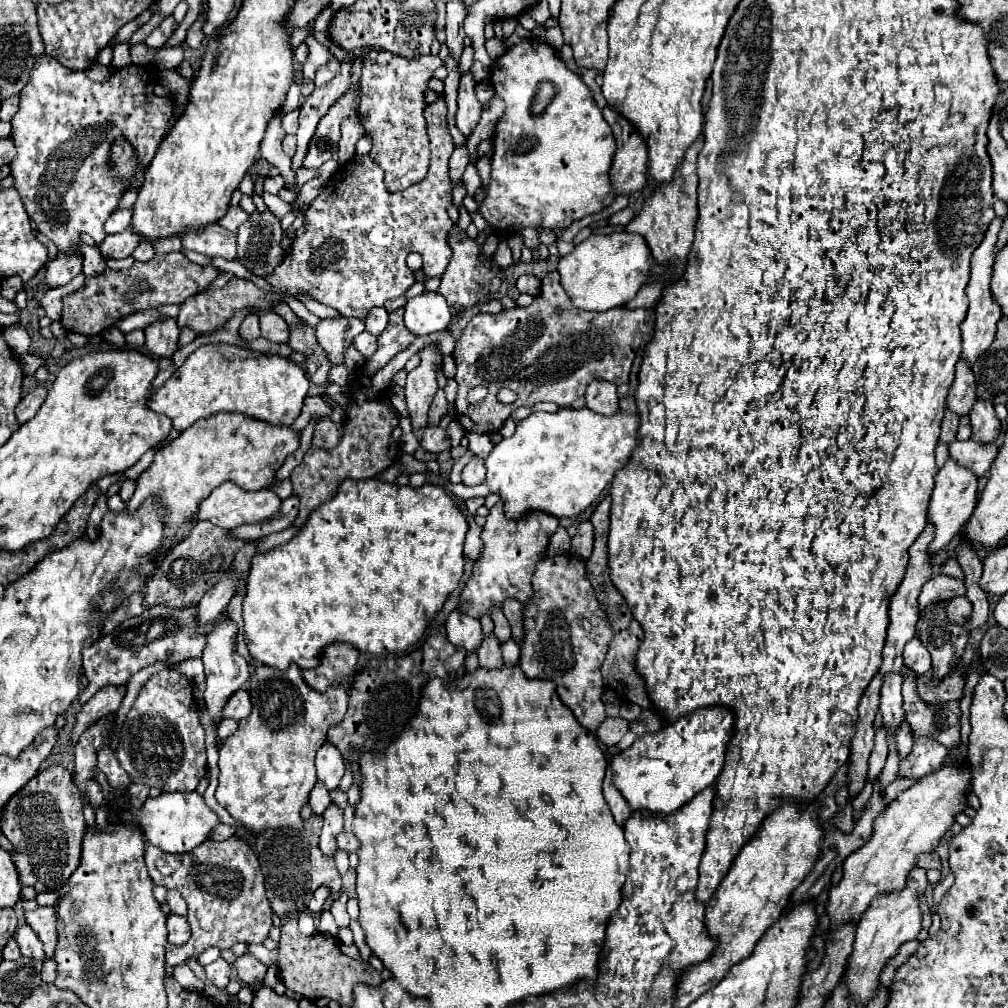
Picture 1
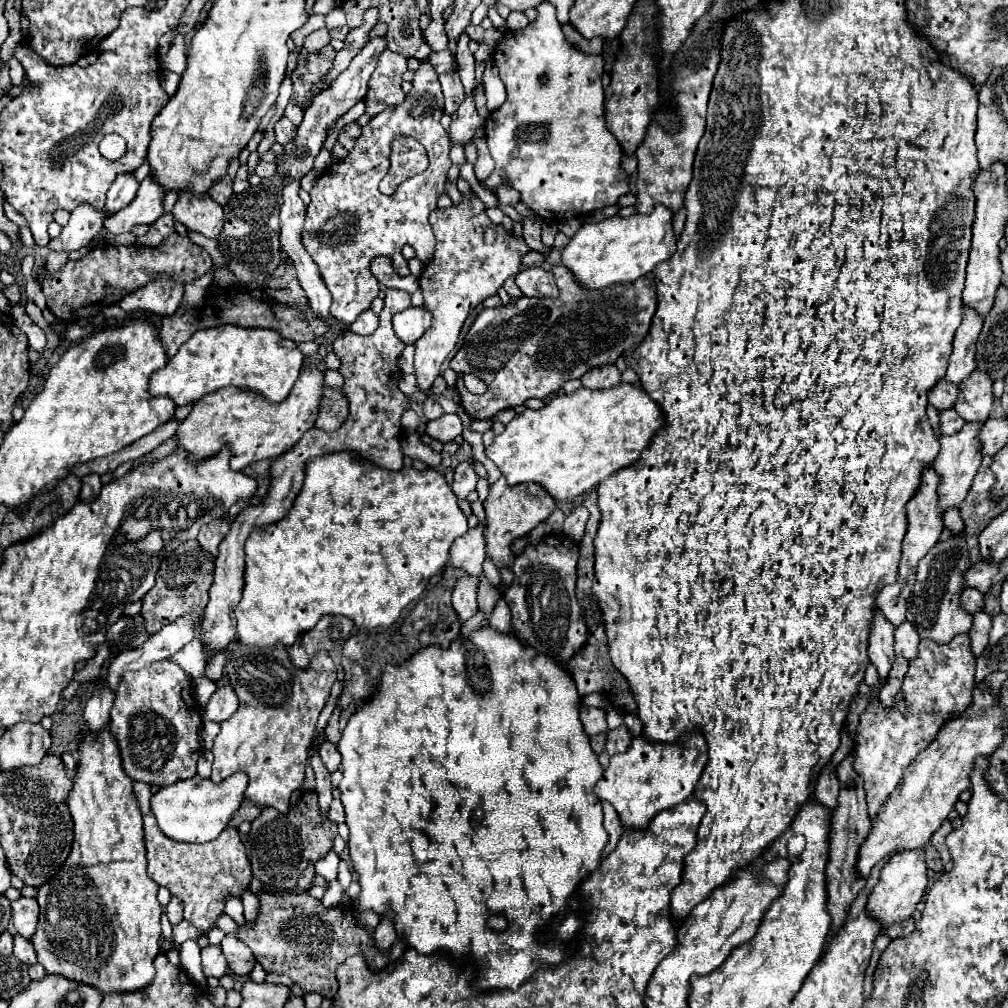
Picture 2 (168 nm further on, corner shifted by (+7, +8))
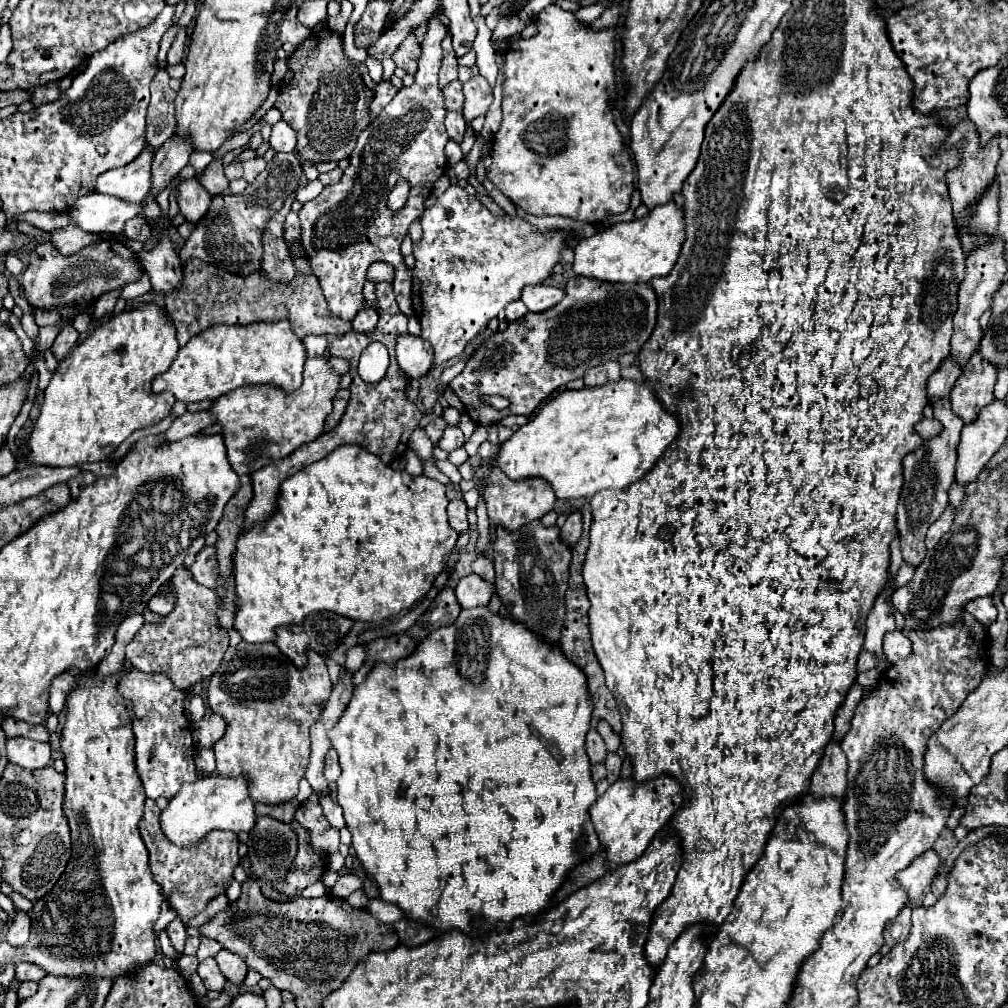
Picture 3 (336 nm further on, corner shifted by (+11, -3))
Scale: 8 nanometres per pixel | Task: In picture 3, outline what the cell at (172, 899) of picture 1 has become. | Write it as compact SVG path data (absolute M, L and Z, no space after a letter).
M176 918L176 920L172 920L172 922L166 926L166 932L168 932L168 936L170 936L172 946L174 946L178 952L182 952L182 948L184 948L184 940L186 940L186 936L188 936L184 924Z

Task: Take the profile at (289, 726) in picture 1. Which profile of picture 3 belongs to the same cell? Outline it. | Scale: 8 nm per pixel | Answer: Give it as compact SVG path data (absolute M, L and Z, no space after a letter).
M244 644L228 648L220 668L212 674L208 684L208 706L224 716L228 728L224 736L214 744L216 774L218 776L242 776L248 780L250 798L262 804L284 804L298 794L298 782L308 766L308 730L320 718L322 706L332 692L328 668L324 656L308 650L306 668L296 668L276 644Z

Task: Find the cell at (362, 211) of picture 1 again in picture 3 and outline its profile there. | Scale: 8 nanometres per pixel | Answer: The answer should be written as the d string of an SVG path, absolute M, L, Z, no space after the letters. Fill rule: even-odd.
M436 10L428 20L428 32L422 42L422 54L418 58L418 72L412 86L402 88L394 100L380 112L376 120L368 124L358 136L358 144L350 156L350 164L344 170L340 182L326 186L322 194L302 206L298 212L302 224L302 244L318 278L328 310L332 316L352 322L364 308L362 286L366 282L366 270L372 262L392 262L396 270L394 294L397 304L406 314L412 314L412 274L404 266L400 244L408 234L412 222L424 214L424 200L430 196L434 182L448 168L444 146L448 134L444 128L444 96L438 86L438 70L442 62L440 42L448 28L440 20L442 10ZM412 172L420 172L420 182L410 188L408 202L398 212L386 208L386 198L400 176L412 178Z

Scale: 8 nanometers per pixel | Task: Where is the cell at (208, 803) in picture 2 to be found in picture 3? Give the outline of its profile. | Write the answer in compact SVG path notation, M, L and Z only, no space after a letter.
M200 776L196 782L184 784L184 788L180 788L180 792L174 798L170 798L168 806L160 814L160 828L164 836L178 848L192 848L214 830L250 832L254 822L254 802L248 796L244 776Z

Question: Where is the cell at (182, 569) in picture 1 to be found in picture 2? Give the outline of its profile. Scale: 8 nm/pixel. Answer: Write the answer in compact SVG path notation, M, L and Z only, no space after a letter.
M198 541L182 543L174 553L170 553L156 575L156 585L146 593L144 605L142 605L142 617L144 627L150 635L158 633L160 627L176 621L178 617L192 613L196 617L196 631L200 633L200 617L204 613L204 605L208 603L208 589L212 585L212 571L214 571L214 559L200 549Z

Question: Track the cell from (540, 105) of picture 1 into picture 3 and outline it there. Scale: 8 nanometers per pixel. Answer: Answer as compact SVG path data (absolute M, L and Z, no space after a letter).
M546 6L538 18L536 18L538 32L532 38L518 38L514 40L506 54L504 54L504 82L502 82L502 124L500 130L492 138L492 166L488 170L490 182L502 190L516 206L526 210L528 214L534 216L566 216L574 218L580 222L602 222L610 214L620 214L626 212L630 206L630 198L634 192L634 174L632 174L632 162L628 152L622 146L622 136L614 124L614 114L612 114L612 90L614 90L614 32L604 30L604 32L592 32L588 26L582 26L572 12L564 12L558 6Z

